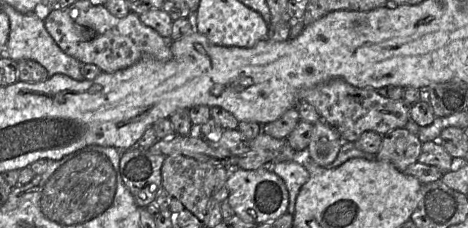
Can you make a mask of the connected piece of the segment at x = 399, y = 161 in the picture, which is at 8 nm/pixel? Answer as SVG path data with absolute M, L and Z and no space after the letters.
M406 128L394 129L382 136L376 159L389 162L403 172L409 165L418 162L422 144L418 136Z

